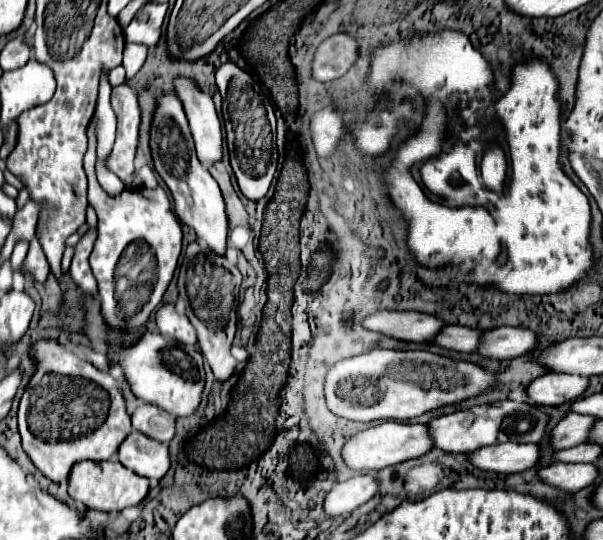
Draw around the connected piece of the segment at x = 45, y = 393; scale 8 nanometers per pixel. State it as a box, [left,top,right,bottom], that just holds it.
[18,340,132,484]

